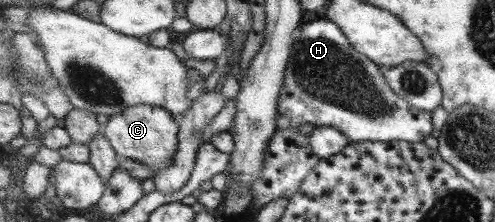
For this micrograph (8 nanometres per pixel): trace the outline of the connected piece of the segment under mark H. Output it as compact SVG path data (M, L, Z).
M326 18L306 23L294 42L278 97L278 131L311 124L336 128L352 143L424 142L434 130L432 112L414 108L398 96L383 72L352 46L336 23Z

